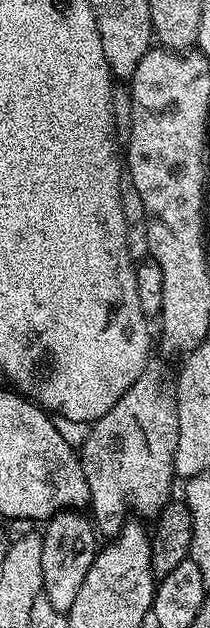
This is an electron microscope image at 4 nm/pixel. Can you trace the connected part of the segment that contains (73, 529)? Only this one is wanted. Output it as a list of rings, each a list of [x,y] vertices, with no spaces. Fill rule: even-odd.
[[[75,509],[62,510],[53,518],[47,519],[48,526],[42,531],[42,596],[54,604],[54,608],[67,612],[70,604],[78,597],[78,588],[90,572],[98,549],[98,531],[89,515]]]

